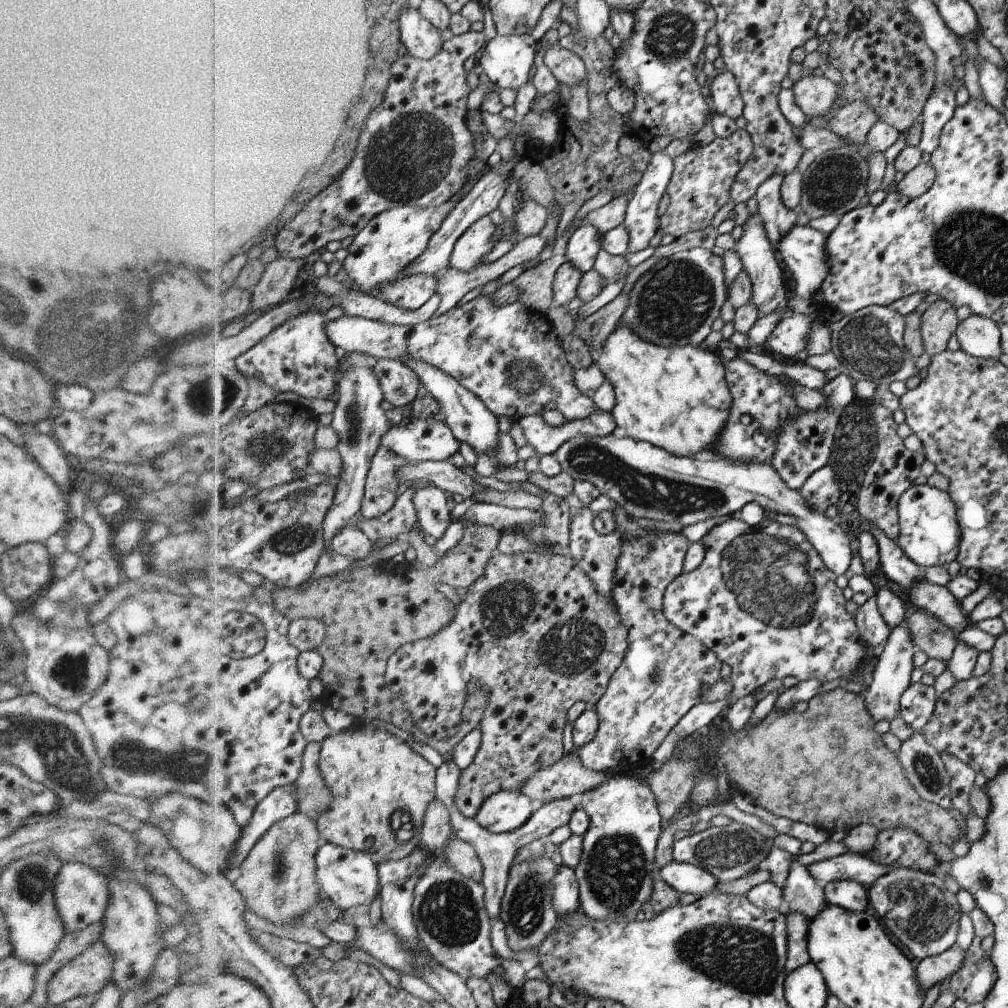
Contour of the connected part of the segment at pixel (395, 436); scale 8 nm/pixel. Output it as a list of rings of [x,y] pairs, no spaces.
[[[411,417],[393,426],[383,446],[398,452],[406,460],[448,461],[458,454],[460,442],[447,421]]]

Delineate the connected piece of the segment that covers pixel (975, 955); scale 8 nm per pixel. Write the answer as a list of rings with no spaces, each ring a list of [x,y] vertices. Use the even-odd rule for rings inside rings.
[[[979,936],[973,938],[966,951],[962,968],[950,978],[954,996],[964,999],[968,1004],[984,1002],[998,978],[991,956],[982,950],[981,942]]]

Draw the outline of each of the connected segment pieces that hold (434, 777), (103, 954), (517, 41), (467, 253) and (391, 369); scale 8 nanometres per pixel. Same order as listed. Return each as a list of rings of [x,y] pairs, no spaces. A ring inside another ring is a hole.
[[[360,725],[324,741],[322,774],[334,794],[332,808],[317,823],[324,841],[369,852],[379,860],[406,860],[423,847],[422,830],[430,804],[438,800],[438,771],[392,732]]]
[[[100,940],[54,974],[47,984],[49,1005],[61,1005],[82,995],[99,993],[111,980],[114,956]]]
[[[496,35],[476,62],[499,92],[505,88],[519,90],[531,80],[537,43],[530,35]]]
[[[490,215],[479,218],[470,228],[462,234],[457,242],[451,266],[462,272],[468,272],[480,264],[485,254],[494,248],[492,236],[496,232],[496,226],[492,224]]]
[[[400,359],[375,360],[378,378],[385,387],[386,400],[394,407],[409,411],[423,388],[416,370]]]

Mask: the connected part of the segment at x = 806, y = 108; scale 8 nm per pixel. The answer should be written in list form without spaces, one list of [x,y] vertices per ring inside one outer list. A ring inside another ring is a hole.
[[[808,75],[795,82],[792,87],[796,105],[806,119],[824,117],[833,108],[839,96],[835,82],[823,76]]]

